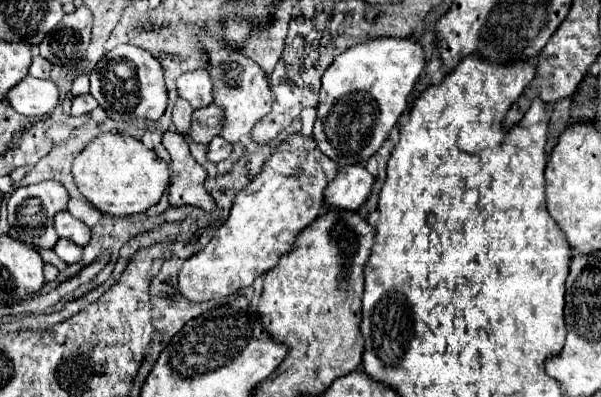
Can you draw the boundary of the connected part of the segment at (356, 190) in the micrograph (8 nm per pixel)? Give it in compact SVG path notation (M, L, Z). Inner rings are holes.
M352 164L340 168L336 178L324 190L324 204L330 210L348 210L358 212L360 206L368 200L372 190L374 176L366 170L364 164Z

